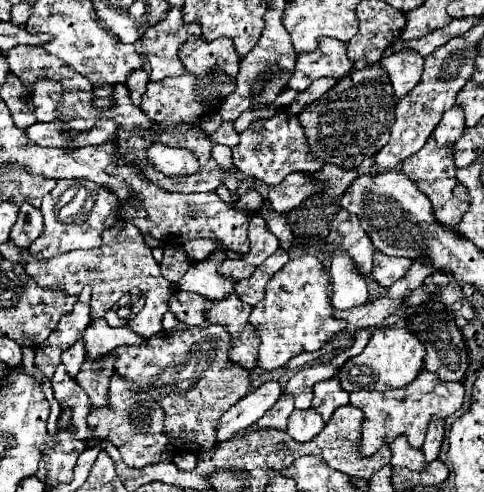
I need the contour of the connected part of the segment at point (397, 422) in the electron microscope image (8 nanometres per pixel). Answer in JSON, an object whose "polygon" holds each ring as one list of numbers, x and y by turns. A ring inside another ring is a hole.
{"polygon":[[421,371,415,381,401,389,391,389,385,393,379,391,357,391,351,393,351,405,359,407,363,411,363,425,361,425,361,441,359,441,359,455,371,457,375,455,383,445,393,443,399,435,407,435,407,441,413,449,421,449,427,425,431,417,447,419,457,409,461,409,465,397,465,389,461,383,443,383,435,373]]}

